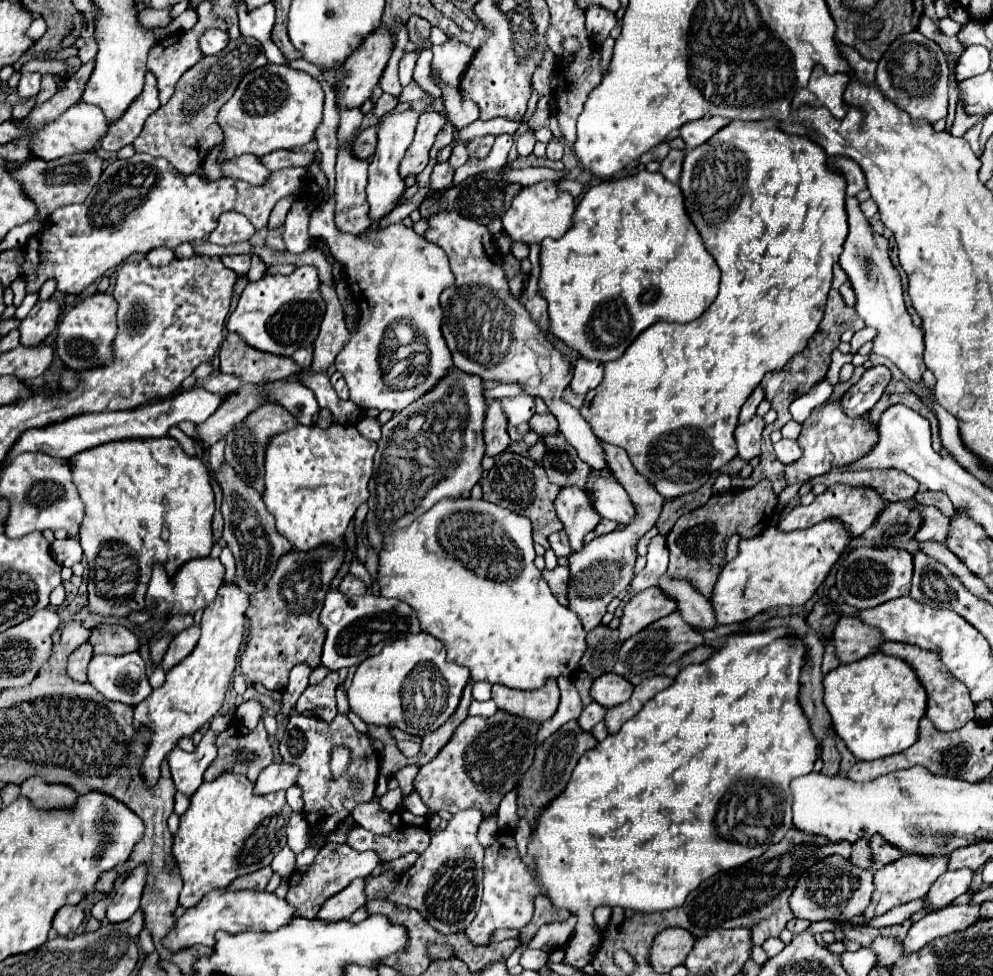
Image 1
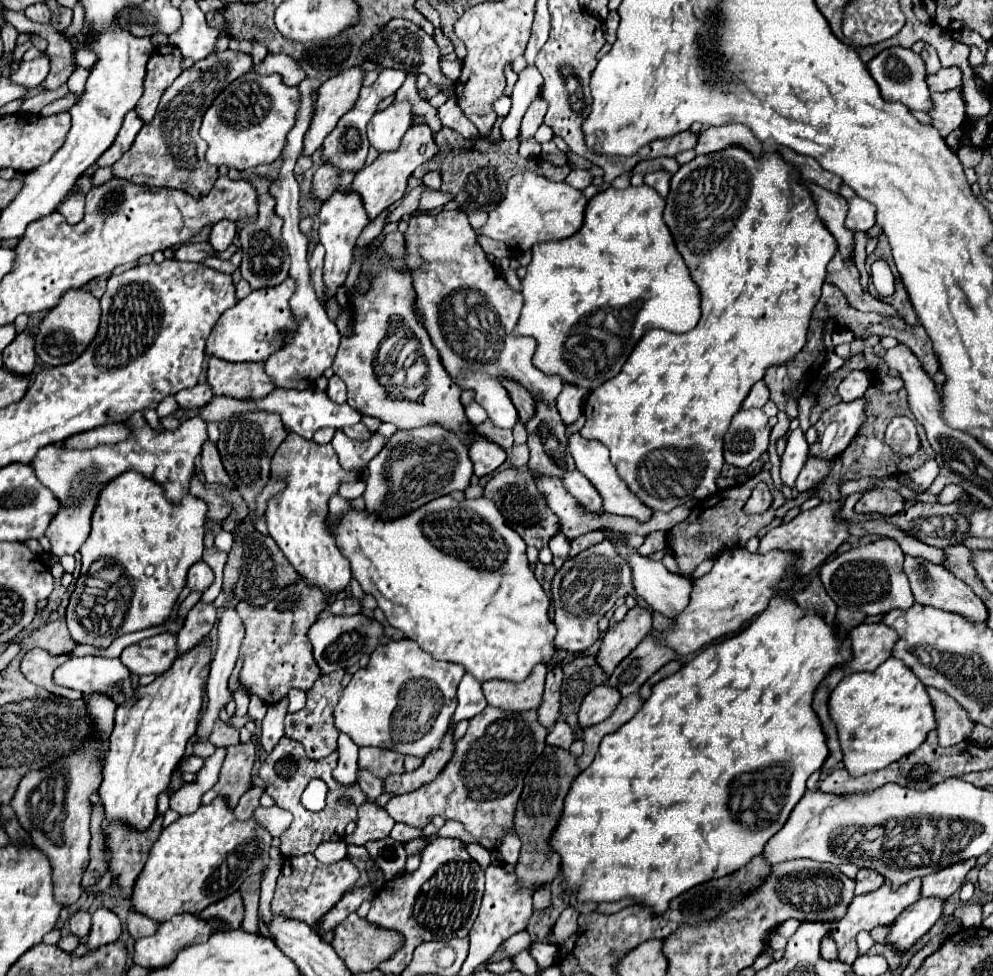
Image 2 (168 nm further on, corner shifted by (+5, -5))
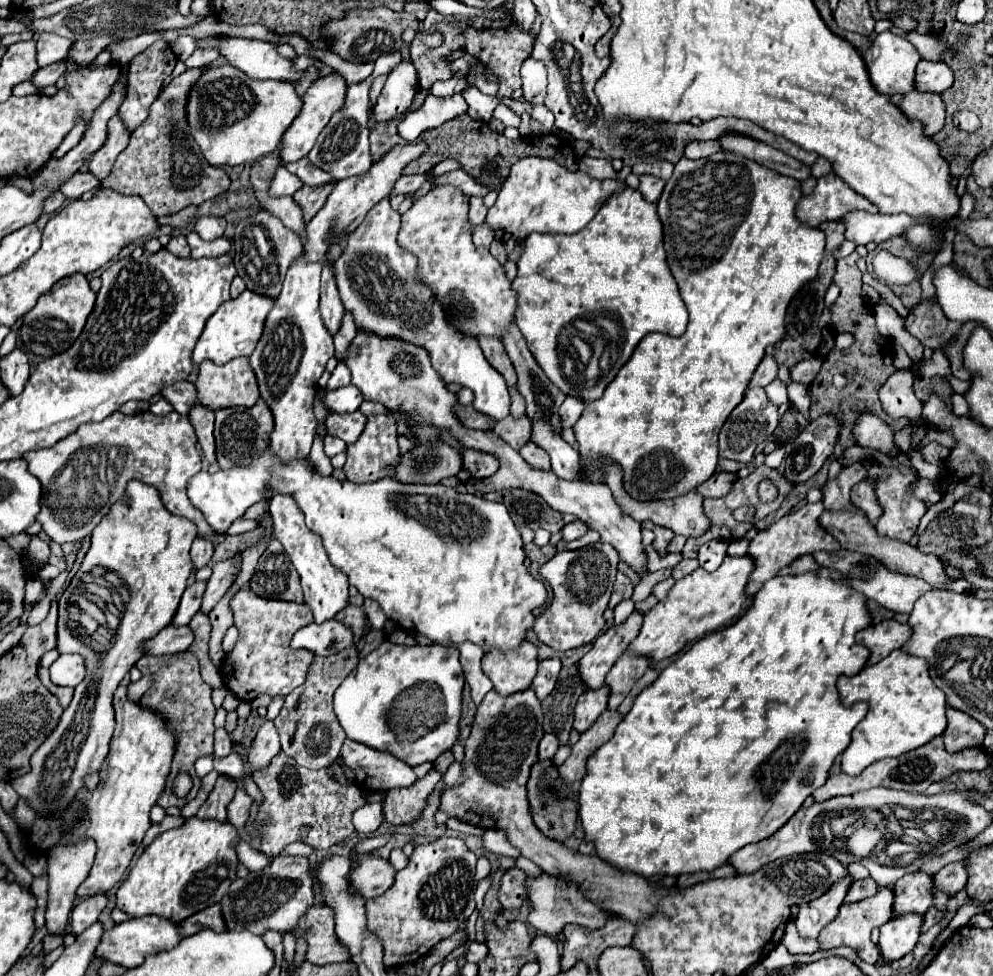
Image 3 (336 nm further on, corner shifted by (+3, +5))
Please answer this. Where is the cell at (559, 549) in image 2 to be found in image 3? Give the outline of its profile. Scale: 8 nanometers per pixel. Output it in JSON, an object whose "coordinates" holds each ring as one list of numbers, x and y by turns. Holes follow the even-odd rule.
{"coordinates":[[577,519,577,521,569,523,569,525,565,525,561,529,561,533,563,533,563,541,573,541,573,539,579,539,579,537,583,537,587,533,587,525]]}

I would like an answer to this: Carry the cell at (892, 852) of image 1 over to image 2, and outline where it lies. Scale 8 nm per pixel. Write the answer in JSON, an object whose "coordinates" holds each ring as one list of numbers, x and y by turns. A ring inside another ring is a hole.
{"coordinates":[[859,869,857,875,857,885,855,885,855,895,865,895,871,893,875,889,879,889,883,885,883,877,875,875,875,871,867,871,867,869]]}

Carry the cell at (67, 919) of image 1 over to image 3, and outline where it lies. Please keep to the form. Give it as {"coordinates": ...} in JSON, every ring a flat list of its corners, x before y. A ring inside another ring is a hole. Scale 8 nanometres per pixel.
{"coordinates":[[97,893,93,897,83,899,71,913,71,931,75,935,79,935,81,931,85,931,89,925,93,925,99,919,99,913,103,911,103,907,107,905,107,897,105,893]]}

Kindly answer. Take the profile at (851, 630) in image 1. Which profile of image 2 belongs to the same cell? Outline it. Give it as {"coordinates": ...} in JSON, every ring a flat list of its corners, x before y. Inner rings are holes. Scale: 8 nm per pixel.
{"coordinates":[[861,623,849,633,853,645,853,659,849,671,875,671,887,657,899,639,897,631,885,623]]}

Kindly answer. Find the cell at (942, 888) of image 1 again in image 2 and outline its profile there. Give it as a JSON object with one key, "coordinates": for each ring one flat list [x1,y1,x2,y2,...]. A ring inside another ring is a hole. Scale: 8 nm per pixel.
{"coordinates":[[919,899,895,919,895,923,889,927,887,941,901,953,909,951,935,925,941,911,943,903,939,903,939,899]]}

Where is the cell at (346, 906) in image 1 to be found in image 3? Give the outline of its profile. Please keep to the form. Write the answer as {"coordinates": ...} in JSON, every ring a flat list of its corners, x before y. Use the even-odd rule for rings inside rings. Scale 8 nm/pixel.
{"coordinates":[[365,853,351,877,351,887,363,899,373,899,383,895,391,887,393,877,395,869,389,865,389,861]]}

